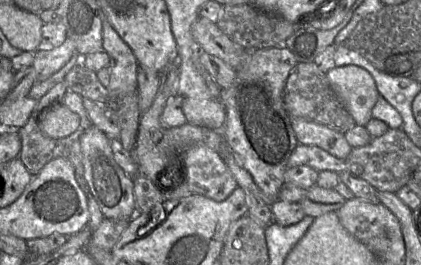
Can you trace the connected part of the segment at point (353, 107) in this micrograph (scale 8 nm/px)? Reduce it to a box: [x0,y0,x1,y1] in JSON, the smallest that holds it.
[327,65,380,126]

